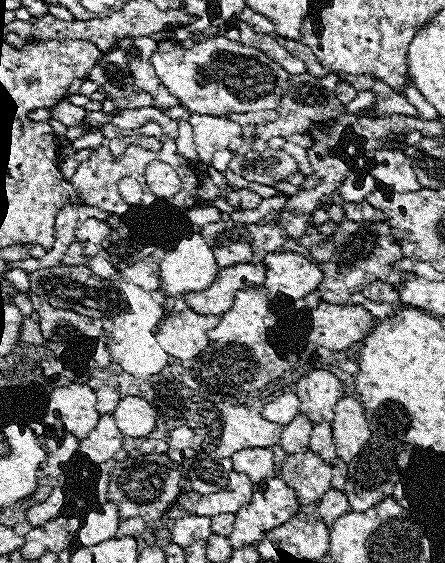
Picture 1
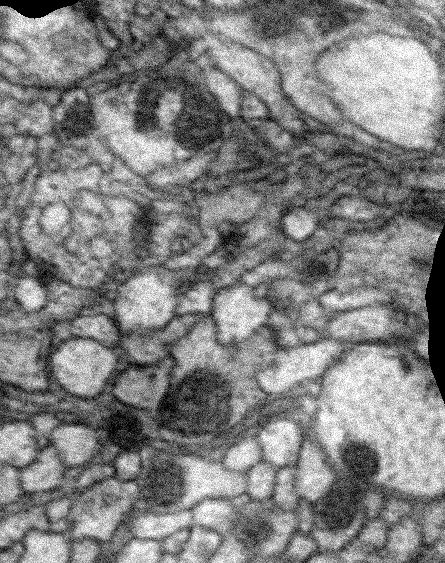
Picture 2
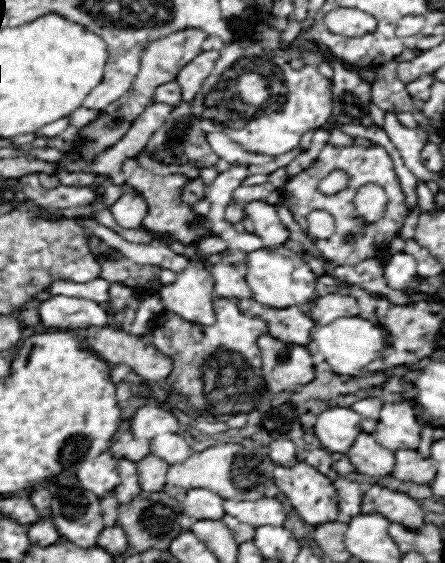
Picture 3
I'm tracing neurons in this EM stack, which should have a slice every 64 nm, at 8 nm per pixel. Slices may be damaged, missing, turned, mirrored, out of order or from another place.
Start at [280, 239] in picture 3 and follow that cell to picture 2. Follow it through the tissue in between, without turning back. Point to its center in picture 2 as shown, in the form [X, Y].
[169, 229]

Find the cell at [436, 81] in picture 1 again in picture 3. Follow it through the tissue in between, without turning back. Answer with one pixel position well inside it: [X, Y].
[34, 73]

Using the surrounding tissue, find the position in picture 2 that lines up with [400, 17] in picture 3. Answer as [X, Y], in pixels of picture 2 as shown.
[20, 40]

